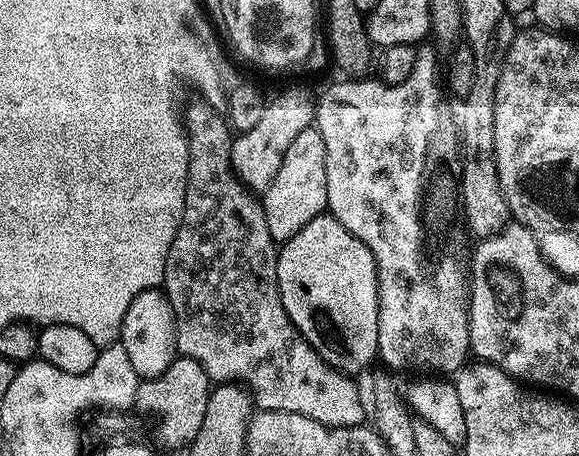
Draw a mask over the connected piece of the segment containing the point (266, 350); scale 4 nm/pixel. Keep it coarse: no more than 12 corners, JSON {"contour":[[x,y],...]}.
{"contour":[[215,108],[187,114],[176,352],[264,411],[365,424],[282,307]]}

